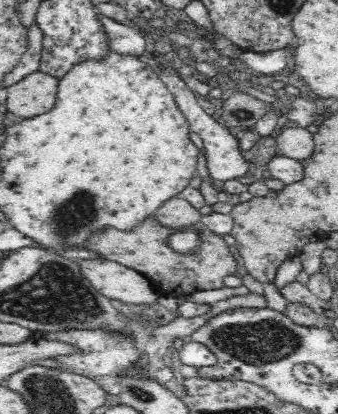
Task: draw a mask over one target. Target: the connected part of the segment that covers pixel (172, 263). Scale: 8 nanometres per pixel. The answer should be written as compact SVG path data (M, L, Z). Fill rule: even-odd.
M155 214L144 217L144 221L138 223L132 231L120 231L106 225L104 229L92 233L86 241L83 241L81 249L95 253L98 258L114 261L141 273L158 296L172 295L181 298L191 296L196 291L220 289L225 286L224 277L239 276L242 269L239 256L226 244L222 235L210 230L200 220L182 229L173 228L163 226ZM181 230L199 233L199 242L193 252L180 252L170 246L170 237Z

